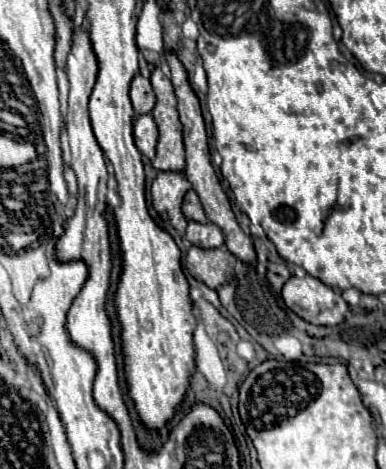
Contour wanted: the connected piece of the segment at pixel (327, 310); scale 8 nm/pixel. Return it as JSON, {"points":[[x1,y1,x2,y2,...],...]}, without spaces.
{"points":[[305,275,303,279,291,277,283,285,281,295,289,309,313,325,339,325,349,311,339,289,333,289,311,275]]}

